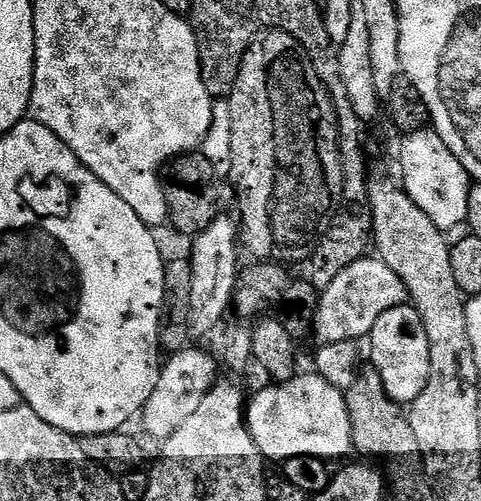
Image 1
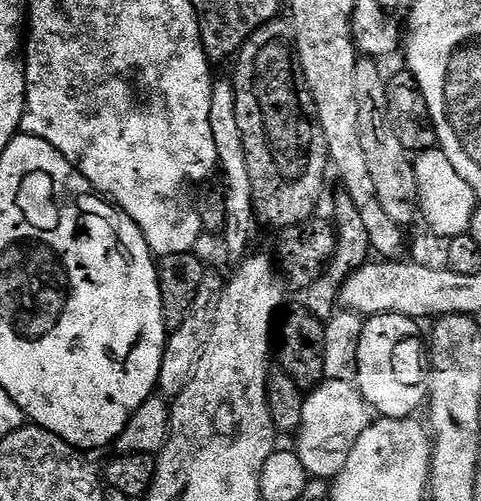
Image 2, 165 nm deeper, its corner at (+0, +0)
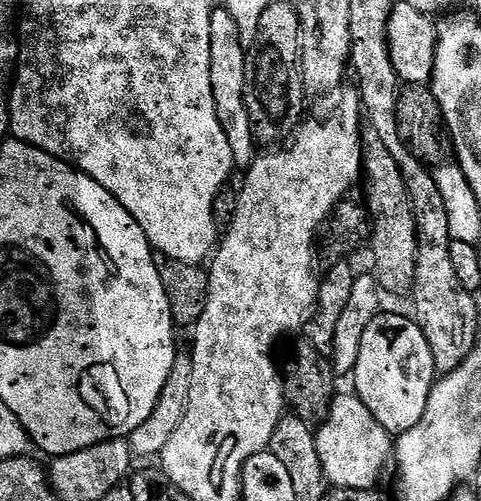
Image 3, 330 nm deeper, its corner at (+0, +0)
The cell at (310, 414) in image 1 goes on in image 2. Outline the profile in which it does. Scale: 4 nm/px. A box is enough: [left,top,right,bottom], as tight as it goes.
[294,379,374,478]

